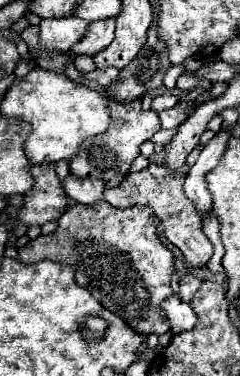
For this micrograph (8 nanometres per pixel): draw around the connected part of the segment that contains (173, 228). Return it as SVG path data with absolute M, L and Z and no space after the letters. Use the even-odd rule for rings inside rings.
M150 162L148 168L140 172L130 172L126 178L116 186L104 192L104 200L110 202L116 208L130 208L130 206L150 206L154 208L156 216L162 222L164 236L184 254L188 264L192 268L204 268L206 262L214 254L212 242L206 238L202 232L202 220L200 214L194 210L192 202L184 194L185 175L188 173L188 165L184 165L177 170L170 170L164 162Z

